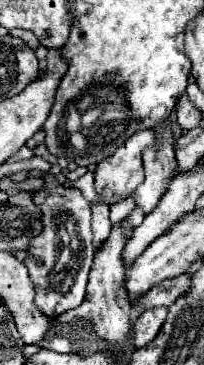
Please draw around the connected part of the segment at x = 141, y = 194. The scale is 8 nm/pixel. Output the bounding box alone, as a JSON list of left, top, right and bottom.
[131,130,179,214]

